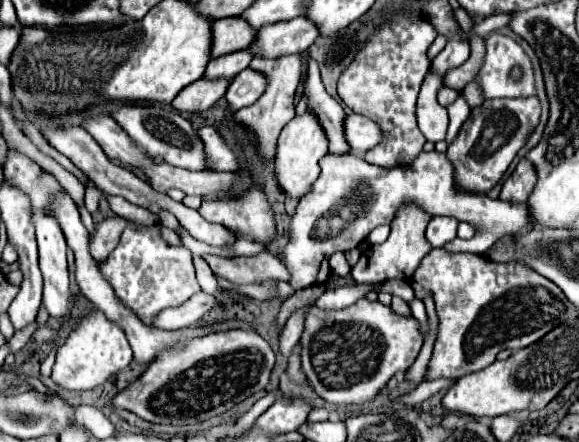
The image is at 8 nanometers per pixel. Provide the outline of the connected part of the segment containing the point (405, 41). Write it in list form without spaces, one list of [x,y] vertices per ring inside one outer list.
[[[392,17],[388,23],[376,31],[364,49],[356,55],[352,65],[342,73],[338,81],[340,99],[360,115],[374,119],[382,131],[384,139],[378,147],[366,153],[366,161],[384,169],[412,165],[414,159],[422,153],[426,137],[416,125],[416,99],[424,75],[430,69],[426,57],[428,47],[436,39],[434,27],[422,17]]]

